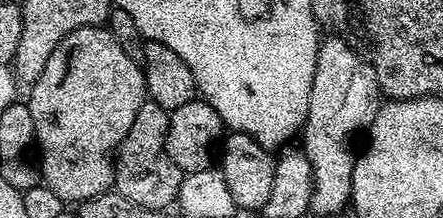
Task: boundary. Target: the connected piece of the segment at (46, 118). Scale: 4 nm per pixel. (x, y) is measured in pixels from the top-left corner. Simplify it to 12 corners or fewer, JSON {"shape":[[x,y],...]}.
{"shape":[[106,27],[73,30],[25,103],[42,183],[112,191],[148,99]]}

